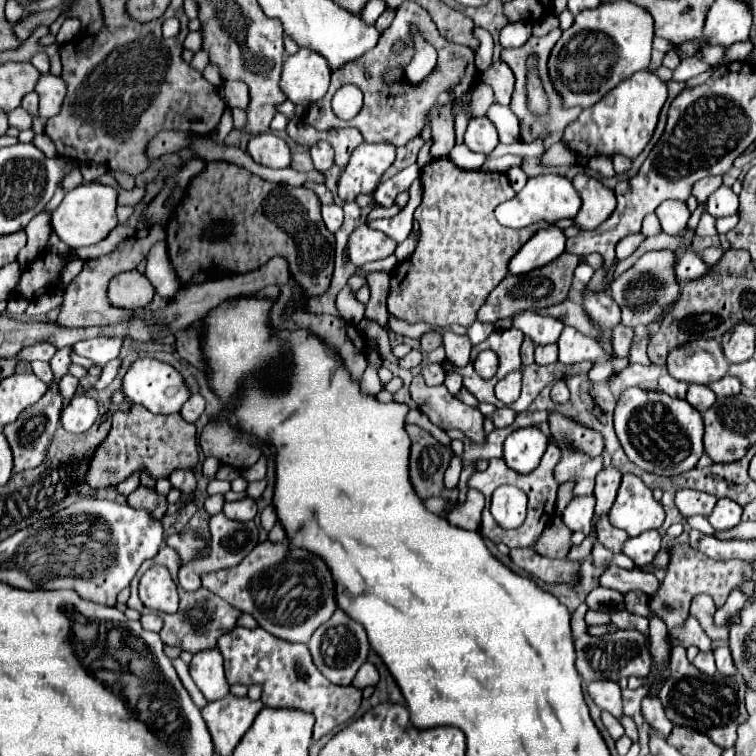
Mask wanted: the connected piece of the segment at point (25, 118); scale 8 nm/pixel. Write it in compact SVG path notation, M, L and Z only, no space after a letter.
M17 107L15 111L9 113L9 127L23 131L23 129L31 129L31 125L33 125L33 117L23 107Z

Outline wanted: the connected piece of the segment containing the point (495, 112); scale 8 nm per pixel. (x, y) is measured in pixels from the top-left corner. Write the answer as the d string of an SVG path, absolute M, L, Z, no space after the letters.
M493 103L487 111L487 117L491 121L497 123L497 131L499 131L499 141L501 143L515 143L519 141L519 119L515 117L515 113L509 107L503 107L499 103Z

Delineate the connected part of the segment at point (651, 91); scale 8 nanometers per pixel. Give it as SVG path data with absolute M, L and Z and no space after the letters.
M639 71L629 79L625 79L623 83L619 83L619 87L611 89L599 103L595 103L595 107L583 109L577 123L567 127L563 141L573 151L585 157L595 155L613 157L615 153L621 153L633 159L645 149L645 145L653 137L657 117L665 99L667 99L665 81L651 75L649 71Z

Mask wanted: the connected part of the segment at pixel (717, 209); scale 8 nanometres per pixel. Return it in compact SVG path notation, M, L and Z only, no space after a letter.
M721 185L715 193L711 193L705 203L705 211L709 215L713 215L715 219L735 215L737 207L739 207L737 195L731 191L731 187L725 187L725 185Z

